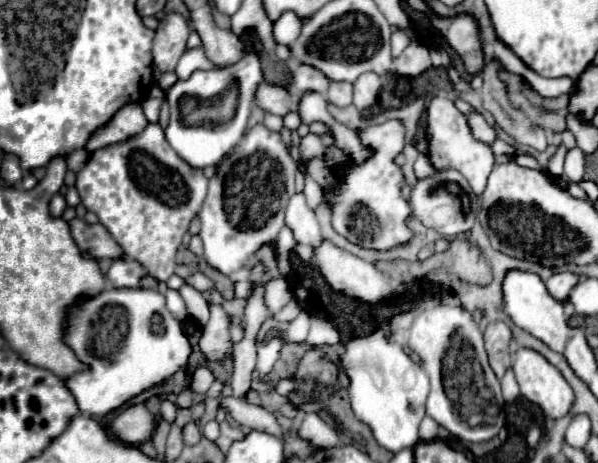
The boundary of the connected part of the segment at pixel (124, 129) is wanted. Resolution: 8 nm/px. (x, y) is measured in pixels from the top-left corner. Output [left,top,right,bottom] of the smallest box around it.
[85,106,147,152]

